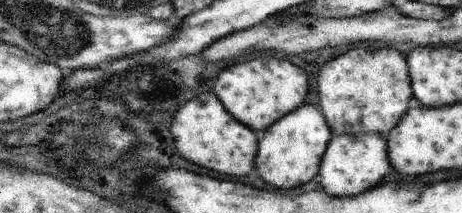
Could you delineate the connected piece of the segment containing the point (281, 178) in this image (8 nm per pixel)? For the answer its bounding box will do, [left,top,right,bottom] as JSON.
[255,103,332,190]

